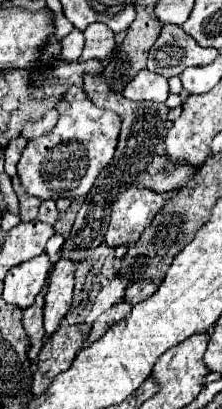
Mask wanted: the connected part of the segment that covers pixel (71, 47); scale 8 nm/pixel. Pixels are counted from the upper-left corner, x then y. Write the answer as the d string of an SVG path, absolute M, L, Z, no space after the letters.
M73 29L67 37L63 37L63 51L61 51L61 59L63 61L77 61L79 59L79 53L83 49L83 33Z

